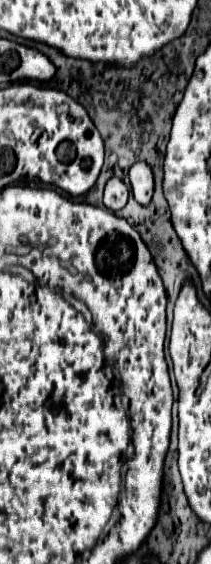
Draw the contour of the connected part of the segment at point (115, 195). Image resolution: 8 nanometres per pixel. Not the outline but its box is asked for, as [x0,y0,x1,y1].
[104,177,128,211]

